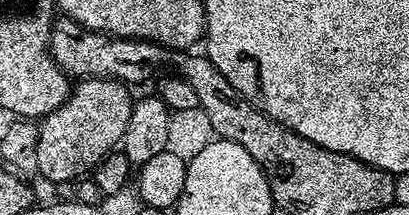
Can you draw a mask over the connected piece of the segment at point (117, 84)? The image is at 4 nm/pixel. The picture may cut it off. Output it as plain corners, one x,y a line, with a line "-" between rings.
83,77
72,86
71,94
60,107
43,116
38,124
37,137
37,169
42,178
47,178
51,183
67,183
70,179
79,181
90,176
98,163
122,144
125,125
129,125
129,113
133,102
133,95
126,90
130,91
118,79

